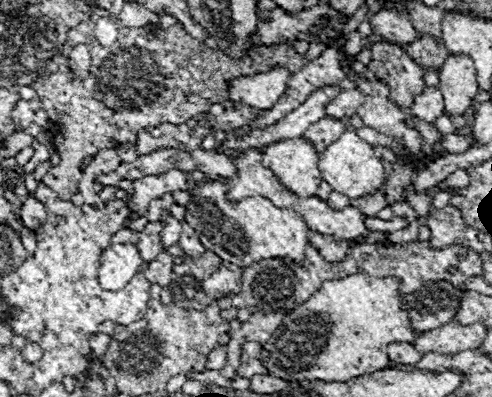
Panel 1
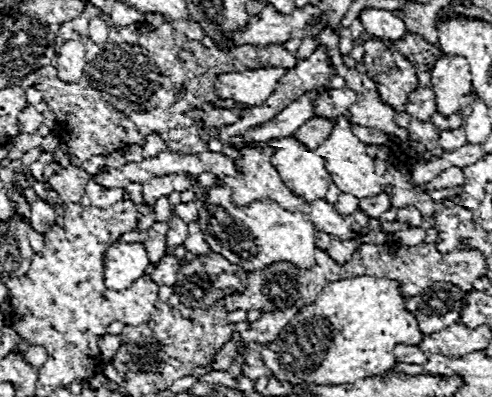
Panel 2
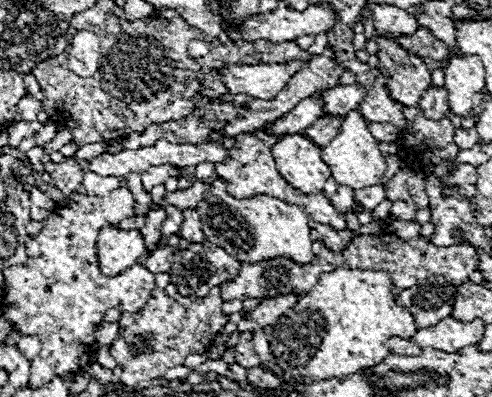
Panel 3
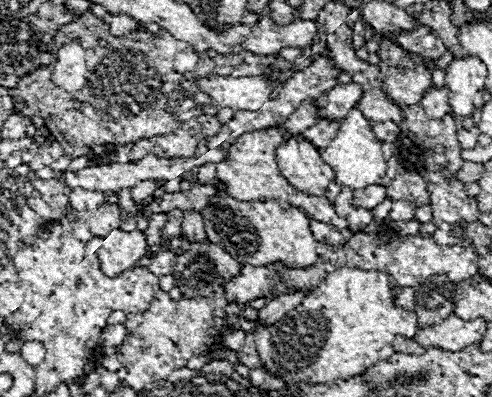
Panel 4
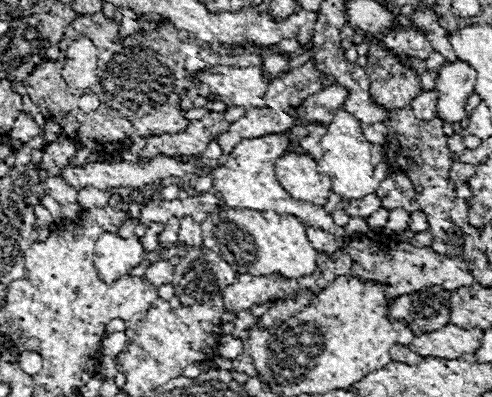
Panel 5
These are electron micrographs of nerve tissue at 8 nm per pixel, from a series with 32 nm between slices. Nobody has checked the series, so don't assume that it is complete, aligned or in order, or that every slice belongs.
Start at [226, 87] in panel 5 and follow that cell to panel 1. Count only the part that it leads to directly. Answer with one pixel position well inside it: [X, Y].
[263, 91]

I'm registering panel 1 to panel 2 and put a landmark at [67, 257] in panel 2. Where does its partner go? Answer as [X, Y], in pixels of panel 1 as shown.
[60, 255]

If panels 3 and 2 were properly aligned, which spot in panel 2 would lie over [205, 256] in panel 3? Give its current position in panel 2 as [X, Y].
[209, 266]

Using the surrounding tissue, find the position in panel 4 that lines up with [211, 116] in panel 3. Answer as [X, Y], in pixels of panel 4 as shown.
[198, 130]

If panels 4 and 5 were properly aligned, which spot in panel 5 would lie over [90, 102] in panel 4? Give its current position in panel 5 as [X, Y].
[102, 100]

